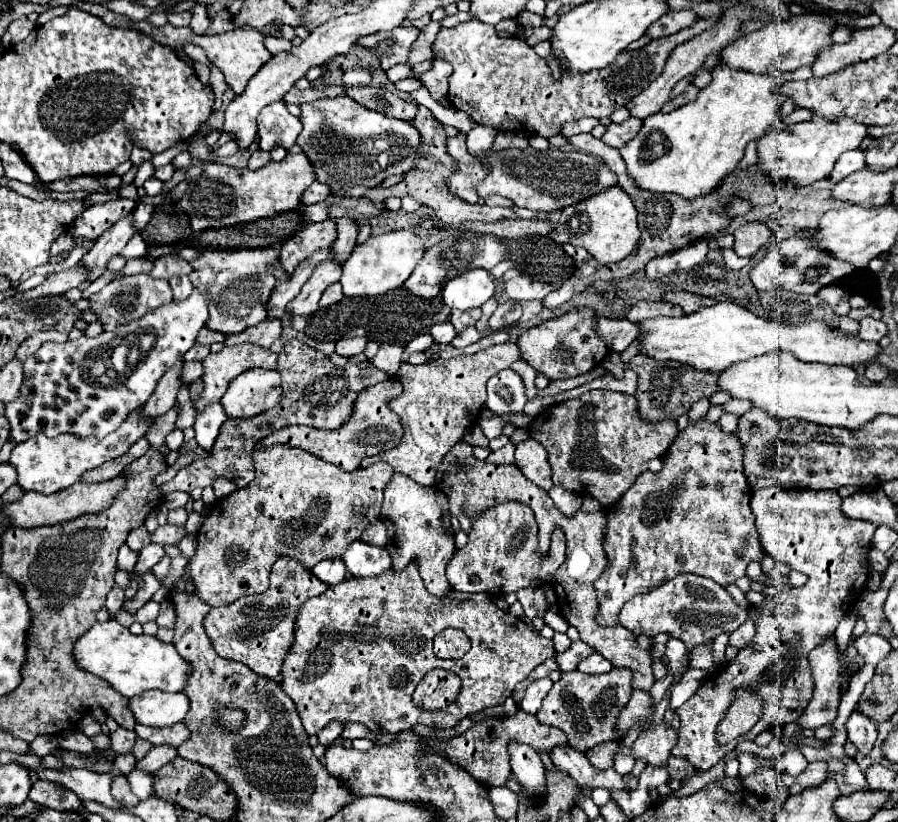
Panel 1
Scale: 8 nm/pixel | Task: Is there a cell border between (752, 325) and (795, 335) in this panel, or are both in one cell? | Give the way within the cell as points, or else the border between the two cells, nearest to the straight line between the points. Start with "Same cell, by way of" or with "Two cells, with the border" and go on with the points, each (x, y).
Same cell, by way of (774, 330)

